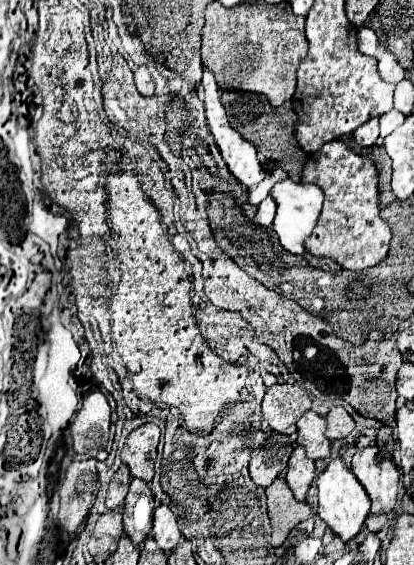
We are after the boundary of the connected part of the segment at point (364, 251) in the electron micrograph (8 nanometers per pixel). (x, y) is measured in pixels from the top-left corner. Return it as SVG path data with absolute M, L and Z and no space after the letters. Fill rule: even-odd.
M342 141L326 143L320 151L312 153L302 169L302 183L316 183L324 191L324 207L304 247L314 257L336 261L342 269L362 271L378 265L388 255L390 227L380 217L378 207L378 169L376 165Z

